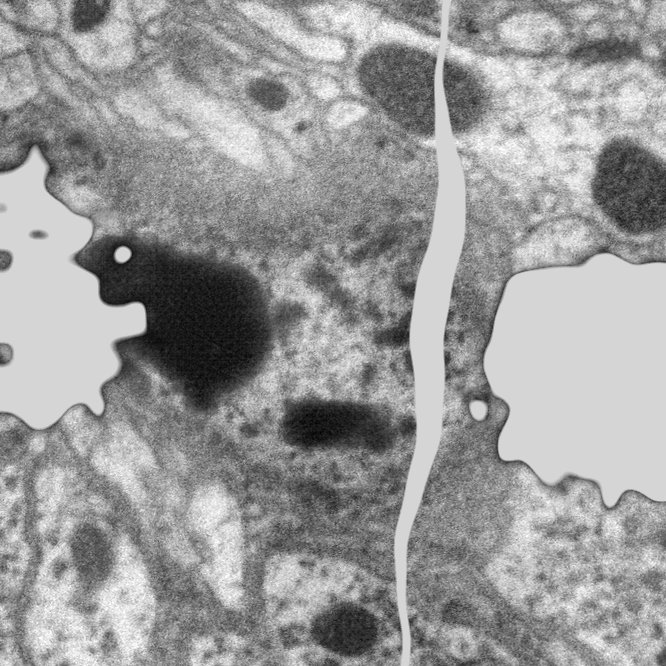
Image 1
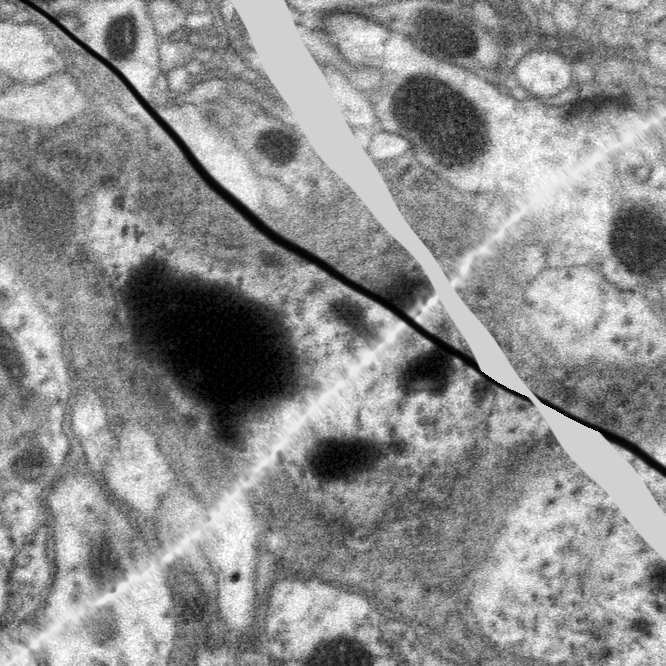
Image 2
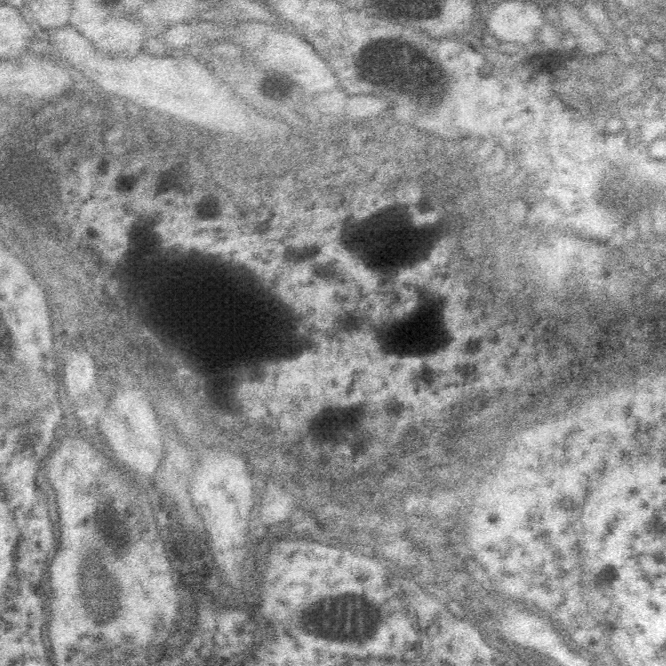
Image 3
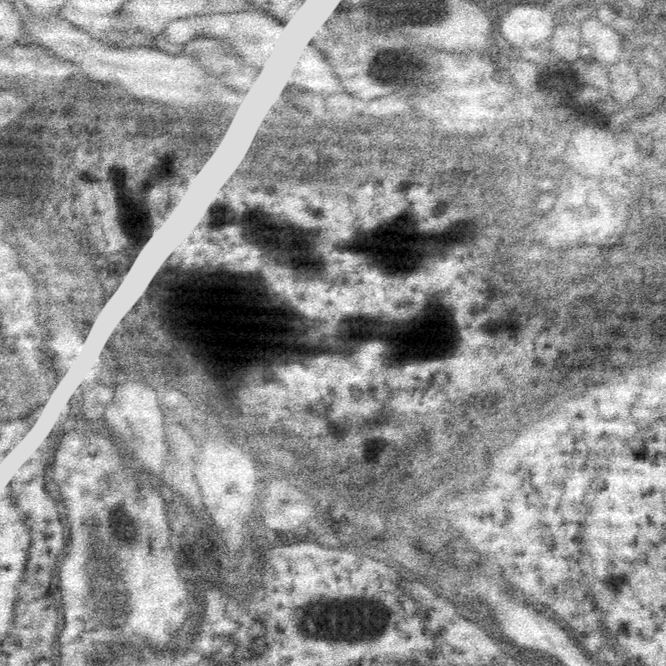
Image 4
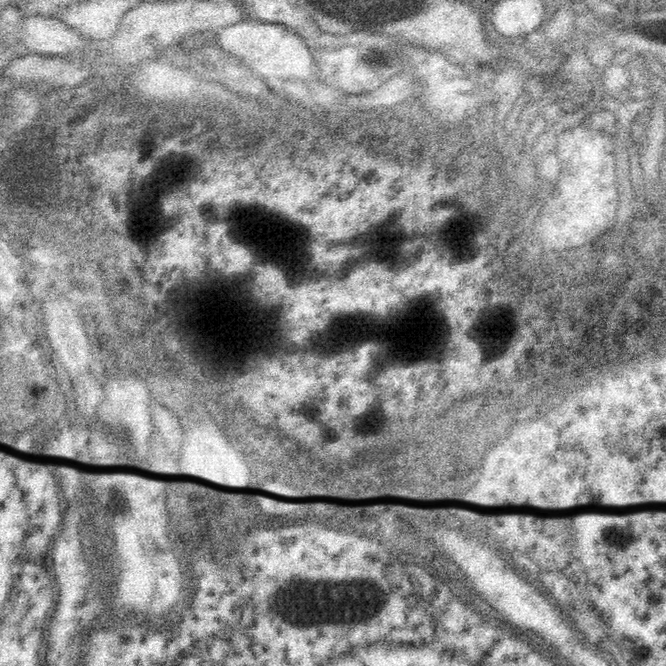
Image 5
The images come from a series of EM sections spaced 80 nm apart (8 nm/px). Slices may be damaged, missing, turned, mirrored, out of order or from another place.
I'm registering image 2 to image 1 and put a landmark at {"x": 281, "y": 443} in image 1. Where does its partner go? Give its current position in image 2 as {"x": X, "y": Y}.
{"x": 304, "y": 475}

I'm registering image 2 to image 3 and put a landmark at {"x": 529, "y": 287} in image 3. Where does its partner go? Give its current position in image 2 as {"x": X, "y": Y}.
{"x": 552, "y": 331}

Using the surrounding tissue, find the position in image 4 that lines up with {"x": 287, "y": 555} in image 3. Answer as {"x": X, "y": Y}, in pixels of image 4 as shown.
{"x": 295, "y": 561}

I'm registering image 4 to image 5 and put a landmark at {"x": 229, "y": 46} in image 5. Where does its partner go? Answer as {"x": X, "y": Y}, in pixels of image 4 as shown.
{"x": 220, "y": 36}

